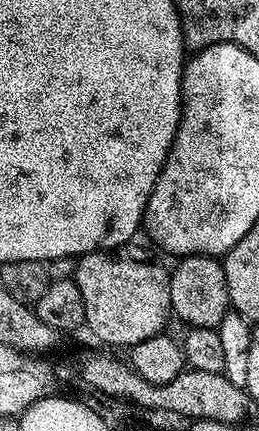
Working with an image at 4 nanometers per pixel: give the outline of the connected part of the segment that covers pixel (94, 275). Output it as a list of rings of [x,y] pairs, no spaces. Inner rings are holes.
[[[122,246],[116,250],[89,252],[77,260],[77,269],[72,275],[72,279],[76,280],[79,286],[79,294],[83,294],[84,327],[90,328],[105,344],[138,344],[151,336],[162,335],[166,331],[165,323],[171,320],[170,273],[167,268],[165,272],[163,265],[149,260],[143,249],[133,247]]]

